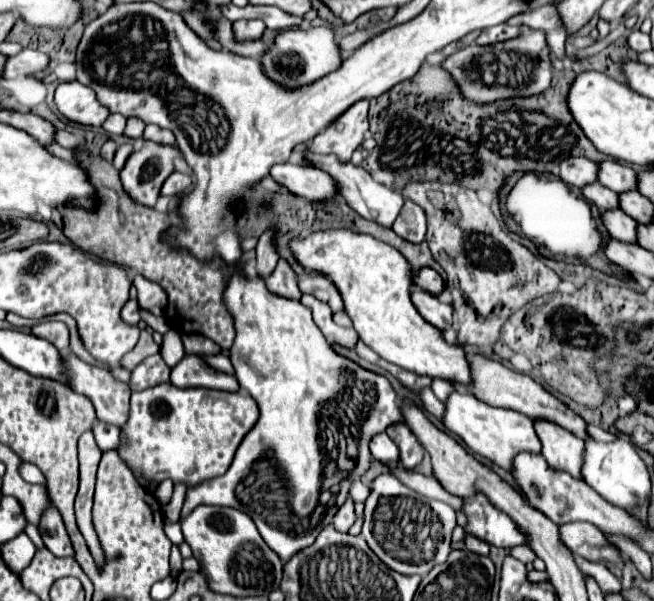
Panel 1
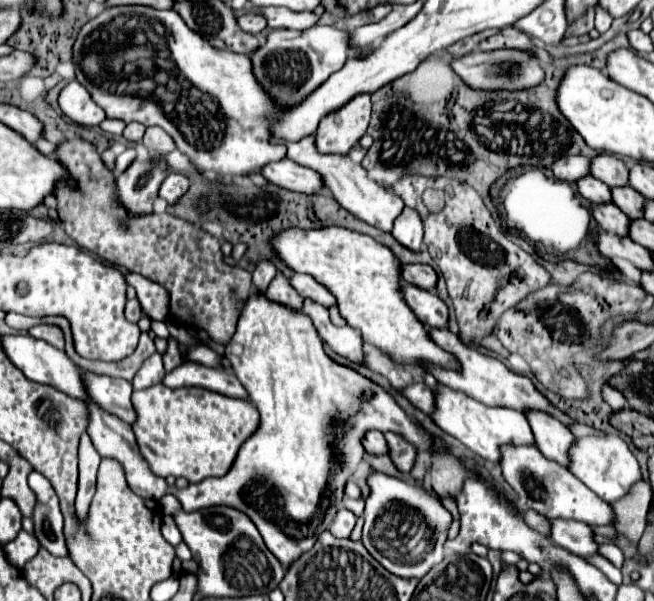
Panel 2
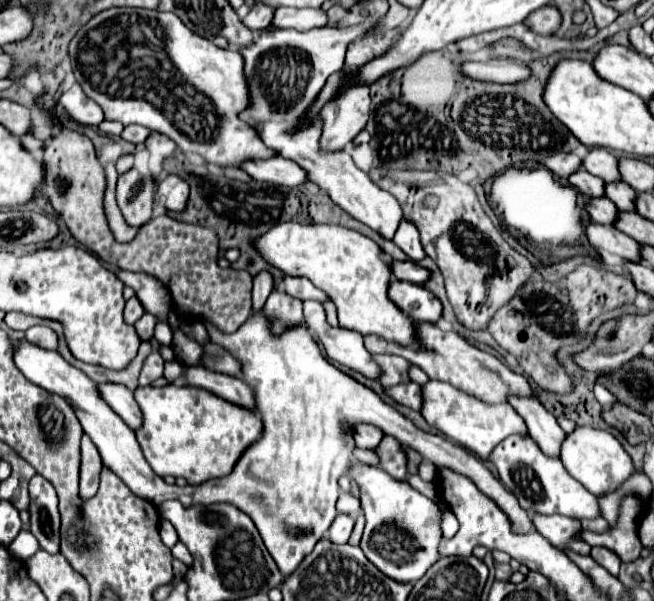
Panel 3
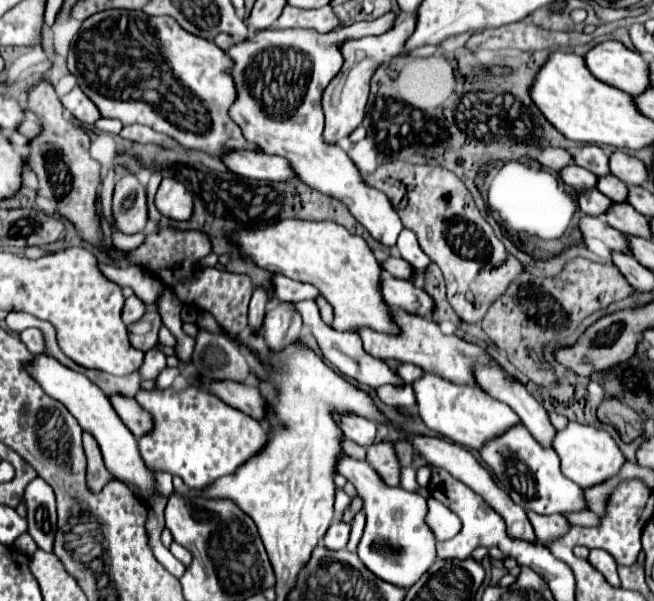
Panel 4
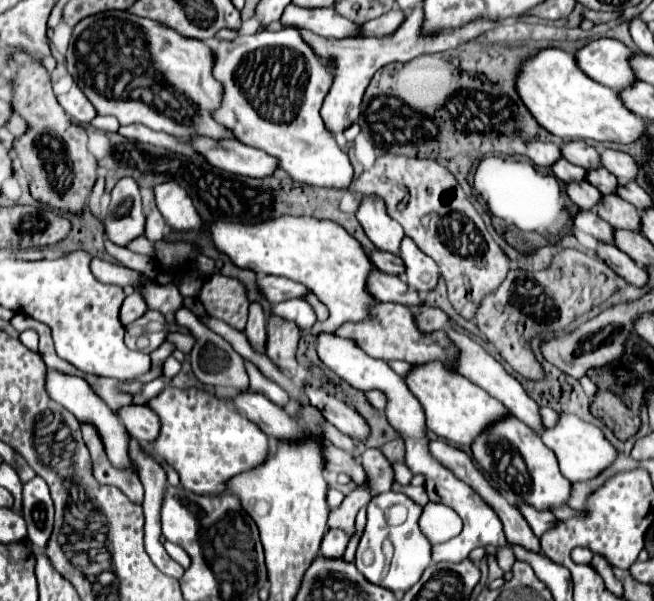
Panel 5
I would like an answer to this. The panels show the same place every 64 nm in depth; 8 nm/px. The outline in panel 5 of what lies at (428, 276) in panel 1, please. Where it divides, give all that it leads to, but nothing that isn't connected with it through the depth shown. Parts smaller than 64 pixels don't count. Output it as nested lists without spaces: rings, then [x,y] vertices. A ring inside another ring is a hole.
[[[380,250],[370,252],[370,260],[372,260],[372,264],[374,264],[378,270],[382,270],[382,272],[386,272],[386,274],[402,276],[402,274],[406,272],[406,270],[404,270],[404,264],[402,264],[402,258],[400,258],[400,256],[394,256],[394,254],[390,254],[390,252],[380,252]]]

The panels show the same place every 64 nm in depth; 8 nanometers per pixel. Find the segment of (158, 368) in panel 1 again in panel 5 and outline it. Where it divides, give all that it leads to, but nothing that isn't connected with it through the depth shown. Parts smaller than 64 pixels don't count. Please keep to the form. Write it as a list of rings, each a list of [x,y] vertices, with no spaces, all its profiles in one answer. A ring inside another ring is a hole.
[[[164,342],[162,348],[156,348],[154,352],[150,352],[150,360],[152,360],[152,366],[154,364],[164,364],[164,360],[170,356],[170,352],[174,350],[174,346],[170,342]]]

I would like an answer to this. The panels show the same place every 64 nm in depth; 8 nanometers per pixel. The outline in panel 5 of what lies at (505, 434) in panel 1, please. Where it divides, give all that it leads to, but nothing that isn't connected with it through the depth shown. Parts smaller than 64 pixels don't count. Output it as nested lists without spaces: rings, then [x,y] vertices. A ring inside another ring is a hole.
[[[440,362],[414,366],[406,378],[406,384],[424,408],[426,428],[452,444],[470,446],[486,428],[490,428],[490,424],[496,424],[510,414],[502,402],[488,396],[488,392],[482,392],[476,384],[470,384],[464,376],[446,372]]]

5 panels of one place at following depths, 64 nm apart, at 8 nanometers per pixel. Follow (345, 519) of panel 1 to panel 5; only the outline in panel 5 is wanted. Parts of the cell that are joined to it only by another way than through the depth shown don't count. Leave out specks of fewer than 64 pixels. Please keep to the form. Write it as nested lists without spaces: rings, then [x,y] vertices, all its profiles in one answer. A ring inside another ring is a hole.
[[[330,528],[324,536],[324,540],[322,540],[320,554],[328,556],[328,558],[338,558],[338,556],[344,554],[346,544],[348,544],[346,532],[338,532],[338,528]]]

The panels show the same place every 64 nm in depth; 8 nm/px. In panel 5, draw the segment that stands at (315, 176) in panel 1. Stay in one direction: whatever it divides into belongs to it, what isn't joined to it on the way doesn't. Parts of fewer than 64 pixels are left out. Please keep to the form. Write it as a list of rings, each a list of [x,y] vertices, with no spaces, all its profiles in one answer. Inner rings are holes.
[[[196,136],[192,146],[200,154],[204,154],[212,166],[238,174],[238,176],[266,178],[276,174],[278,170],[278,160],[274,160],[274,156],[268,156],[266,152],[258,148],[250,148],[238,140],[216,142],[210,138]]]

